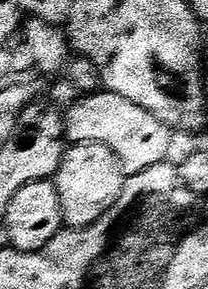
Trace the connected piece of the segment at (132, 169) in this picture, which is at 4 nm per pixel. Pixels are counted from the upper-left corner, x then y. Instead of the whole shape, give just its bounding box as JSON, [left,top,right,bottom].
[63,91,171,175]

